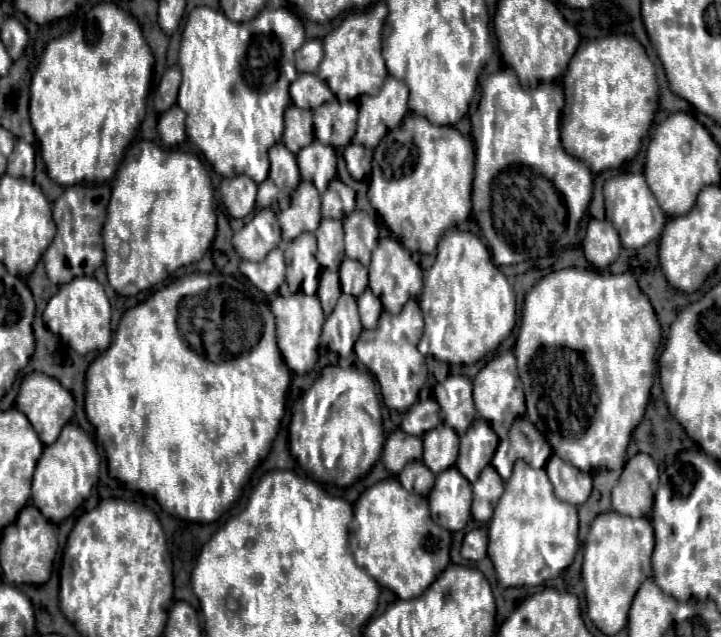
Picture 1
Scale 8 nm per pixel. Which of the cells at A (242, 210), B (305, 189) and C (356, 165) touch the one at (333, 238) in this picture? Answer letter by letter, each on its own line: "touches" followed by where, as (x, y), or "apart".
A: apart
B: touches (318, 225)
C: apart

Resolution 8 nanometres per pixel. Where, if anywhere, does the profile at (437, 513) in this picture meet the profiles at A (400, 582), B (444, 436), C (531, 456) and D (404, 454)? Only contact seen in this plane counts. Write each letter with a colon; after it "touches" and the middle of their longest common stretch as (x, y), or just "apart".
A: touches (434, 520)
B: touches (444, 469)
C: apart
D: apart

